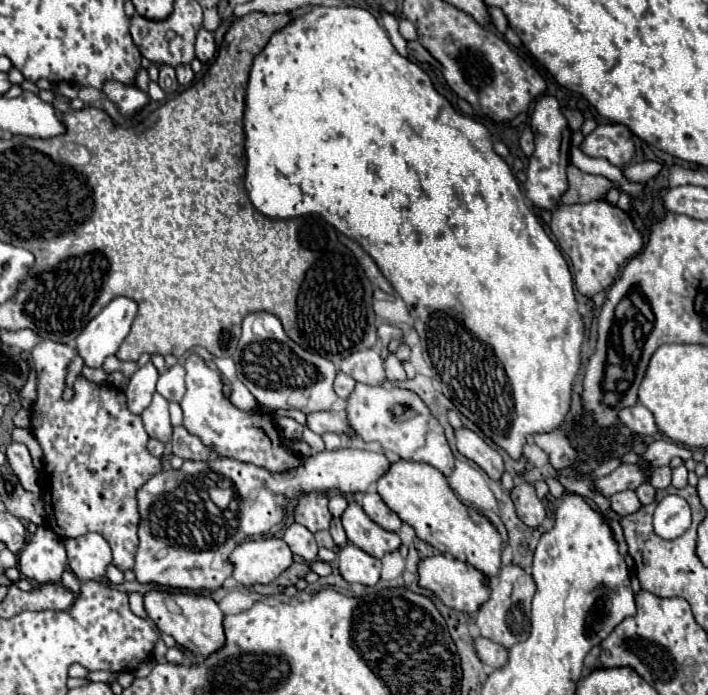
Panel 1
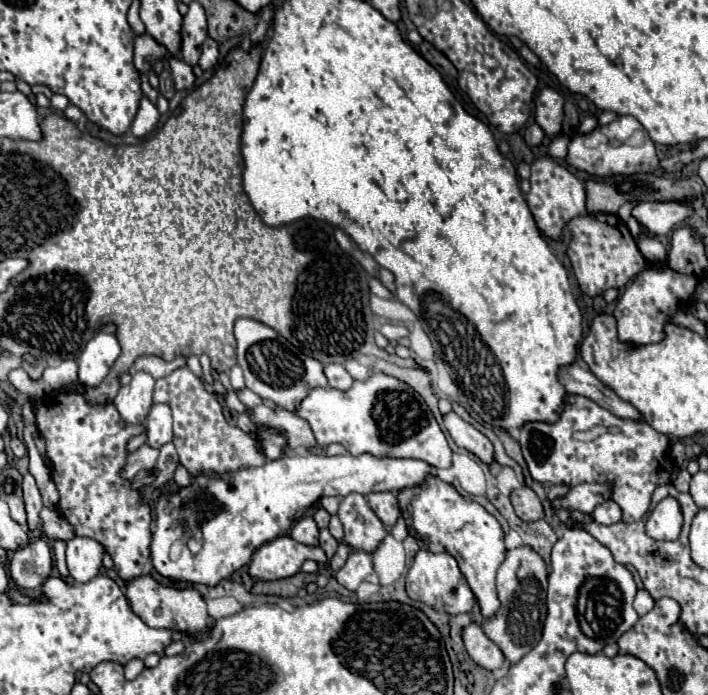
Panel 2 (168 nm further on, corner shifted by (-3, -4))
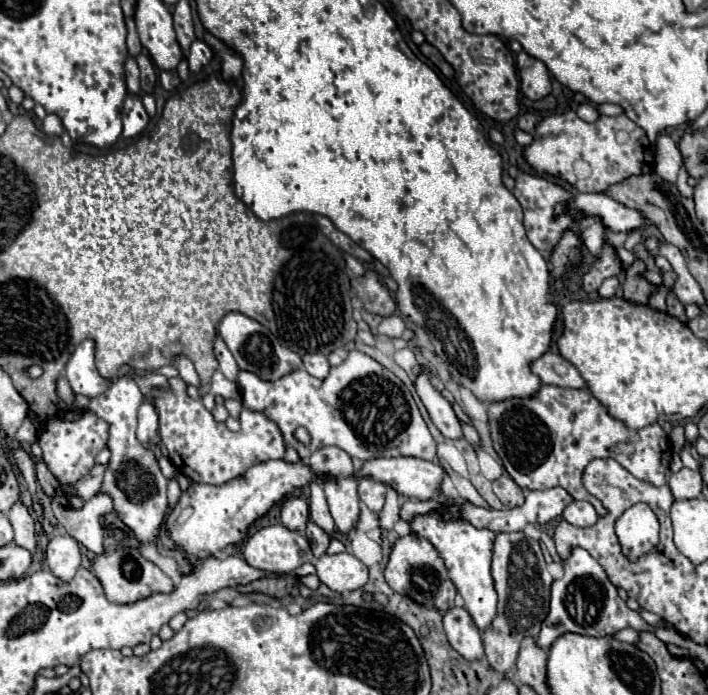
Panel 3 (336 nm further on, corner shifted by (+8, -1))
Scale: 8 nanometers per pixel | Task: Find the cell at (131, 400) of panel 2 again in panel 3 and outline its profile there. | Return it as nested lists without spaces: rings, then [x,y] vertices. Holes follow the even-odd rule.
[[[121,376],[113,382],[113,388],[109,388],[109,392],[103,392],[101,396],[93,398],[87,410],[109,424],[107,448],[111,452],[111,458],[107,462],[99,494],[107,494],[113,500],[113,510],[117,512],[119,520],[127,526],[127,530],[135,534],[141,544],[151,544],[157,542],[163,520],[169,512],[167,478],[161,474],[155,454],[149,448],[143,448],[143,444],[135,438],[137,408],[141,406],[141,402],[143,394],[133,382],[133,378]]]

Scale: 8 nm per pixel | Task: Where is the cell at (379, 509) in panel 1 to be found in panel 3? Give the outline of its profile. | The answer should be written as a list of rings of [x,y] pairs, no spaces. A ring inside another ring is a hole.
[[[363,476],[359,480],[359,498],[371,512],[381,512],[385,504],[385,492],[387,492],[387,486],[383,482],[377,482],[369,476]]]

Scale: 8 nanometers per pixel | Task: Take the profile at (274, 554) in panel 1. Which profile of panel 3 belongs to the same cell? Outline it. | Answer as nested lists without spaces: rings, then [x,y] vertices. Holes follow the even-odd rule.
[[[267,526],[255,532],[243,546],[243,556],[255,568],[273,574],[291,574],[305,562],[313,562],[309,540],[285,526]]]

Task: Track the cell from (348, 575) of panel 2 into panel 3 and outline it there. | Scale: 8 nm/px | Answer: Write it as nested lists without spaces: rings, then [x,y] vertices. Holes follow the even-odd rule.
[[[323,554],[315,560],[319,580],[335,592],[357,590],[367,584],[367,566],[359,562],[353,554]]]

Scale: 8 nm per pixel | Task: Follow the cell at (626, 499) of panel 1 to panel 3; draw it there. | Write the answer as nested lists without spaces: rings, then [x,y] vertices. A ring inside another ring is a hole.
[[[571,502],[565,510],[563,510],[563,520],[567,520],[573,526],[585,528],[589,524],[595,524],[599,520],[595,508],[589,502]]]

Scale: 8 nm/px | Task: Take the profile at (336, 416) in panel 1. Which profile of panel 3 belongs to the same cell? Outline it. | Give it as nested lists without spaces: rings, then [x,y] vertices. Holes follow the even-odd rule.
[[[181,378],[169,380],[169,390],[155,390],[155,406],[159,410],[159,436],[161,444],[167,448],[173,466],[193,482],[221,486],[229,480],[245,474],[251,466],[283,458],[285,442],[283,436],[267,416],[243,408],[241,430],[231,432],[223,422],[215,422],[211,412],[193,400],[185,392],[187,384]]]

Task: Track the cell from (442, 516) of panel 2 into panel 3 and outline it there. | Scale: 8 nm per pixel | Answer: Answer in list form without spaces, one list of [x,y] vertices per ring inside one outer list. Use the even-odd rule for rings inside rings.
[[[417,516],[417,520],[411,520],[411,530],[419,536],[427,538],[435,550],[445,560],[445,566],[449,570],[449,578],[453,580],[457,592],[465,600],[465,610],[471,614],[479,630],[489,628],[497,614],[497,592],[495,582],[491,576],[491,556],[493,556],[493,540],[495,534],[485,528],[473,528],[471,524],[465,524],[465,520],[441,520],[441,516]]]

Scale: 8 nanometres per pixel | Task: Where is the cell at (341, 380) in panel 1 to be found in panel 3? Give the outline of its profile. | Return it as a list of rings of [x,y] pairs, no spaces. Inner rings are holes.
[[[305,354],[303,366],[315,378],[325,378],[329,374],[329,362],[323,354]]]

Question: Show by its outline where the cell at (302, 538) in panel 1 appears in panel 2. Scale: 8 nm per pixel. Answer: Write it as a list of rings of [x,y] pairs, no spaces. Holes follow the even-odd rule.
[[[304,517],[300,519],[292,531],[290,531],[290,537],[302,545],[308,545],[308,547],[316,547],[318,545],[318,527],[314,523],[312,517]]]

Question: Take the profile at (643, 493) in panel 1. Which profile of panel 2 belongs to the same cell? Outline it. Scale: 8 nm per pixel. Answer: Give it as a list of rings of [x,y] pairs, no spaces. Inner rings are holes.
[[[566,395],[566,407],[558,423],[526,423],[520,429],[520,445],[532,479],[540,483],[566,483],[574,487],[578,483],[616,481],[612,499],[622,507],[624,523],[638,521],[648,513],[652,493],[664,481],[662,465],[670,465],[666,455],[670,441],[666,435],[648,423],[620,419],[582,395]]]

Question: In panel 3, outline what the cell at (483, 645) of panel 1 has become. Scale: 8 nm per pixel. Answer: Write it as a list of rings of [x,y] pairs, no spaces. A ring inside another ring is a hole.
[[[449,608],[443,616],[443,628],[449,644],[465,658],[465,660],[481,660],[485,658],[483,642],[479,628],[473,624],[473,618],[465,608]]]

